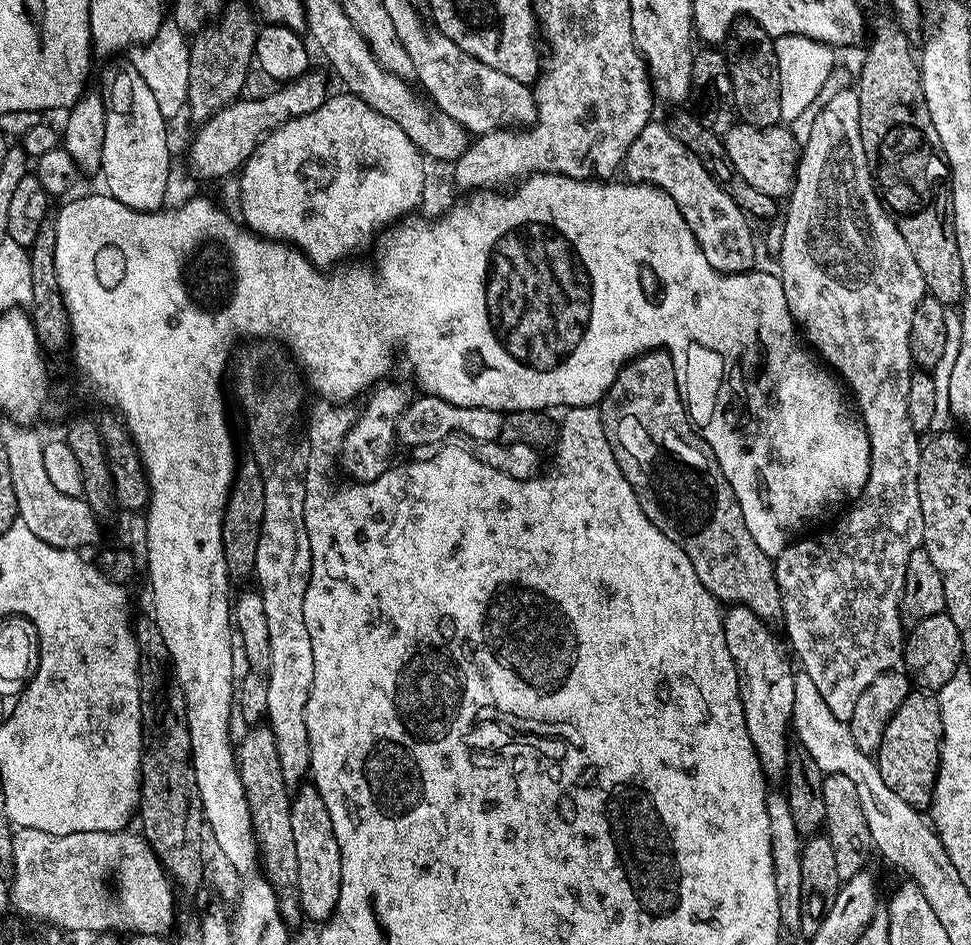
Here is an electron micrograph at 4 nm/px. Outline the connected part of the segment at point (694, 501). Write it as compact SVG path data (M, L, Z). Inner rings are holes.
M666 350L644 352L620 367L610 390L606 390L598 405L614 458L630 482L646 518L650 518L650 522L654 522L654 526L658 526L658 530L662 530L662 534L666 534L666 538L670 538L670 542L677 544L686 558L690 558L690 566L694 566L698 582L706 586L711 596L728 606L754 610L754 614L763 620L779 621L784 615L784 607L773 557L762 554L762 550L758 550L758 542L750 538L746 518L742 518L742 506L738 506L738 498L724 473L725 465L712 453L712 447L688 419L678 390L677 375Z

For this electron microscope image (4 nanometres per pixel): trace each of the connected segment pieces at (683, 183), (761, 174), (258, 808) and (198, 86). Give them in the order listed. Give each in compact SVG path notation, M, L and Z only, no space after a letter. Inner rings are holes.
M649 122L634 138L630 150L624 155L622 172L631 183L634 184L651 184L654 188L661 188L665 197L672 200L678 206L681 220L684 220L687 231L696 239L697 246L702 250L704 261L714 270L721 274L729 272L746 272L753 267L756 260L756 240L752 237L752 228L749 217L739 208L725 190L712 175L702 166L699 158L690 151L683 142L677 137L675 131L670 127L663 128L657 122Z
M736 122L723 137L724 148L736 174L755 190L775 198L787 197L796 178L798 140L792 137L792 132L788 128L791 127L751 128L749 124Z
M261 722L251 725L247 730L249 732L241 738L240 744L238 740L235 754L236 769L240 771L246 802L250 806L250 814L252 815L252 835L256 838L262 872L276 892L284 922L289 926L295 926L299 920L302 920L302 913L300 910L300 895L298 894L298 846L294 846L294 829L290 827L290 810L292 809L290 790L282 778L282 766L278 763L278 746L274 742L272 727Z
M229 3L213 23L195 33L188 45L190 82L186 112L196 122L209 120L218 110L241 99L240 91L248 80L248 71L254 68L258 20L253 9L244 4Z

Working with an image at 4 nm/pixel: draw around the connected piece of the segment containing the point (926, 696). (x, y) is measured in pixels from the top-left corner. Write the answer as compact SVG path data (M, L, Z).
M909 691L907 698L898 706L894 718L885 724L878 763L882 782L902 798L911 808L924 810L932 803L932 790L936 786L936 775L940 769L940 739L942 718L940 701L931 692Z

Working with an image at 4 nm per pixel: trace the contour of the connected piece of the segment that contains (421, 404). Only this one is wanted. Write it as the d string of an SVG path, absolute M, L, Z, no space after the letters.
M420 394L409 399L408 408L402 410L402 418L398 418L396 423L396 438L401 445L405 444L408 450L418 446L439 445L440 440L447 436L452 436L457 432L460 436L468 436L469 441L490 442L491 440L500 440L500 431L505 413L495 412L482 404L463 404L456 406L446 402L441 396L429 396Z

